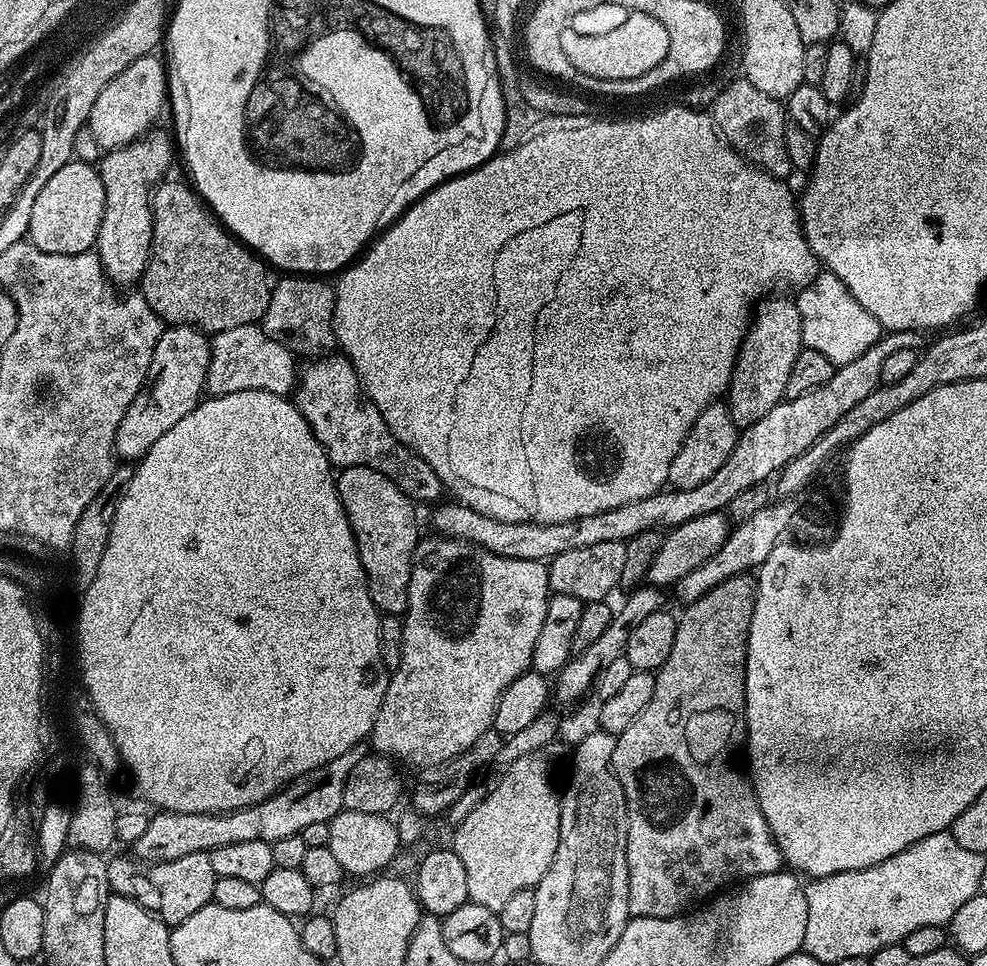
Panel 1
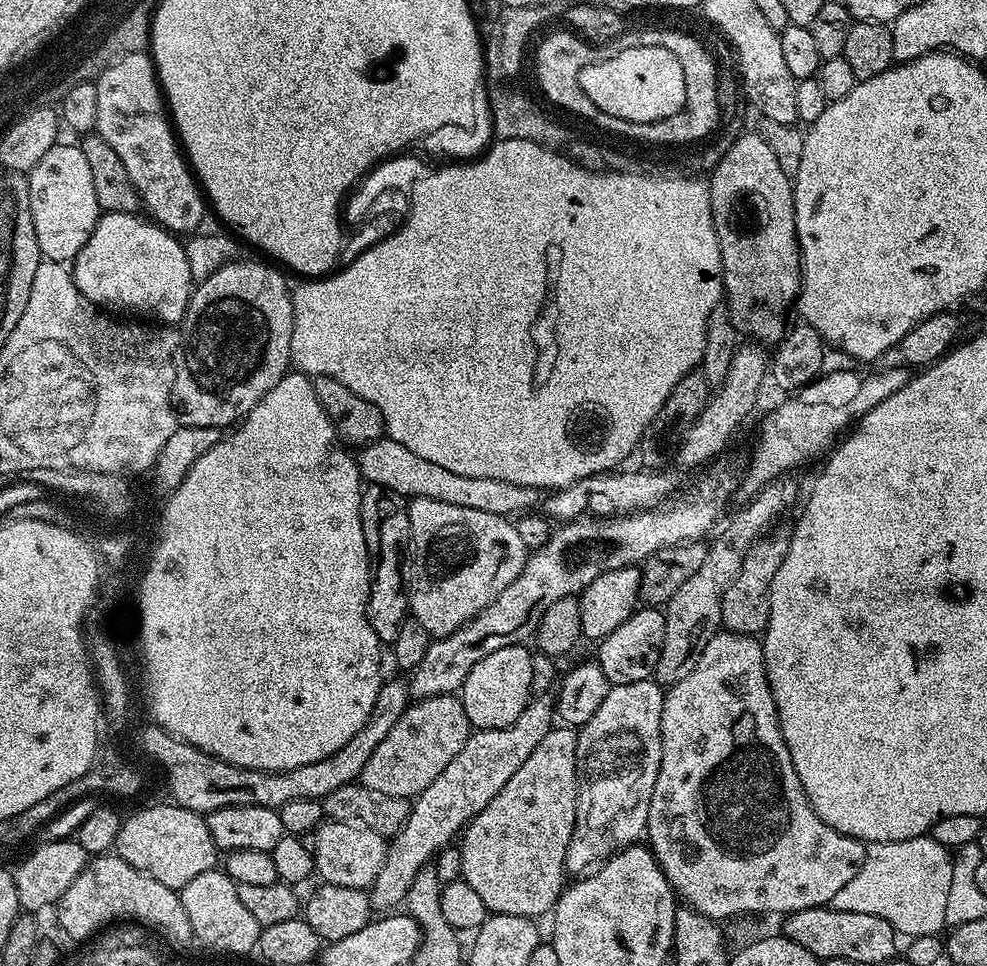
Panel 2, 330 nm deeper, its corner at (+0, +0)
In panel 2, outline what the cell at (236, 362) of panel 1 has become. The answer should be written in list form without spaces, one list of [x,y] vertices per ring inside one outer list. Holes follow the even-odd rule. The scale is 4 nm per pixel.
[[[387,438],[365,444],[359,452],[361,477],[369,485],[387,488],[401,498],[425,496],[434,498],[434,502],[450,502],[450,506],[466,506],[466,510],[482,510],[486,514],[505,518],[519,517],[535,509],[532,507],[537,507],[542,500],[539,489],[514,486],[514,482],[501,482],[498,478],[466,478],[466,474],[453,474],[451,470],[430,462],[430,458],[421,458],[419,454],[414,454],[414,450],[406,450],[402,442]]]

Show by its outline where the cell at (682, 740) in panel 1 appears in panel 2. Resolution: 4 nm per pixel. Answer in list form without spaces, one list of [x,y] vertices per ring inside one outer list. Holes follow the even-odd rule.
[[[727,630],[717,631],[708,637],[706,646],[698,658],[698,666],[694,666],[694,670],[690,670],[690,674],[682,678],[682,682],[671,685],[665,691],[662,706],[662,766],[658,770],[658,782],[654,782],[654,794],[650,798],[646,844],[660,863],[660,869],[675,888],[677,897],[687,907],[698,910],[717,922],[725,922],[724,920],[730,919],[731,916],[744,916],[747,912],[787,914],[807,908],[823,908],[831,905],[834,894],[838,894],[838,890],[842,890],[842,886],[846,886],[846,882],[850,882],[850,878],[854,878],[854,874],[862,870],[866,851],[864,841],[855,840],[826,826],[826,822],[822,822],[822,818],[814,814],[806,798],[806,790],[802,790],[798,770],[794,770],[790,750],[782,738],[776,703],[768,685],[764,645],[757,637],[743,636]]]

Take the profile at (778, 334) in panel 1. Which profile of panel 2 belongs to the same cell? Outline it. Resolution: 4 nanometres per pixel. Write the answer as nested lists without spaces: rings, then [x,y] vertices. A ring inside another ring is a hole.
[[[742,133],[711,170],[708,178],[711,214],[722,254],[723,282],[729,320],[739,333],[750,334],[761,343],[779,343],[786,331],[783,314],[786,306],[799,297],[802,287],[800,244],[797,242],[796,211],[793,206],[793,181],[785,174],[774,150],[761,133]]]

